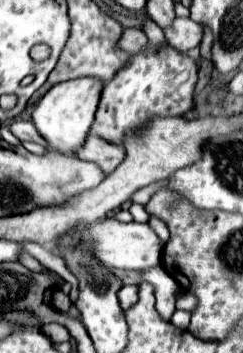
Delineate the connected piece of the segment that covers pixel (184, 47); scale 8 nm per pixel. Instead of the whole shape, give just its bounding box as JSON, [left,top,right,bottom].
[163,17,203,51]

